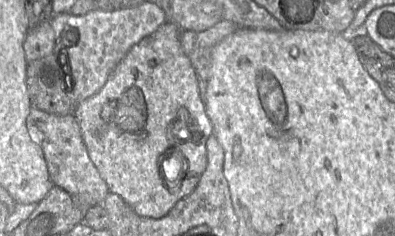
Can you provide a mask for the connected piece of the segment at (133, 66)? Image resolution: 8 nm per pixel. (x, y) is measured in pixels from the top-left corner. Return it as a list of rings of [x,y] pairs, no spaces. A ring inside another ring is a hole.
[[[167,21],[161,25],[153,34],[142,39],[138,44],[134,45],[127,53],[125,58],[119,63],[116,69],[108,78],[103,88],[95,95],[81,101],[74,109],[74,116],[79,124],[83,141],[88,150],[88,154],[98,169],[101,177],[105,180],[111,193],[118,194],[134,211],[142,218],[159,219],[169,213],[174,205],[182,198],[191,194],[207,167],[207,148],[206,142],[203,140],[202,132],[207,131],[213,134],[213,126],[209,116],[206,113],[206,108],[199,89],[199,81],[197,74],[191,64],[189,58],[185,55],[179,35],[181,30],[173,22]],[[181,108],[188,110],[193,123],[197,126],[197,130],[191,131],[189,126],[185,126],[178,121],[178,112]],[[163,161],[167,162],[168,168],[177,167],[177,184],[169,181],[168,186],[163,180]]]

